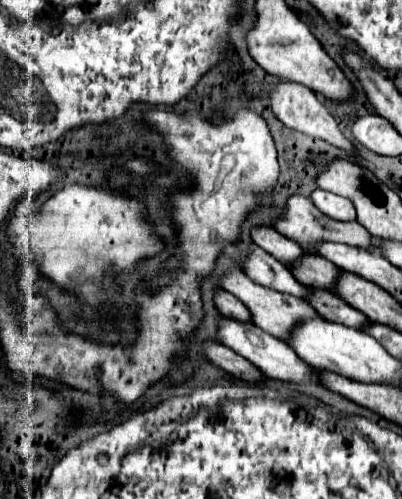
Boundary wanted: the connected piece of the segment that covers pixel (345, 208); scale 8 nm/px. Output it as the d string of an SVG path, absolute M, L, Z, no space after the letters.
M315 189L311 193L311 201L329 219L335 219L335 221L355 221L355 209L351 207L349 199L343 199L339 195L335 195L335 193L327 193L323 189Z

